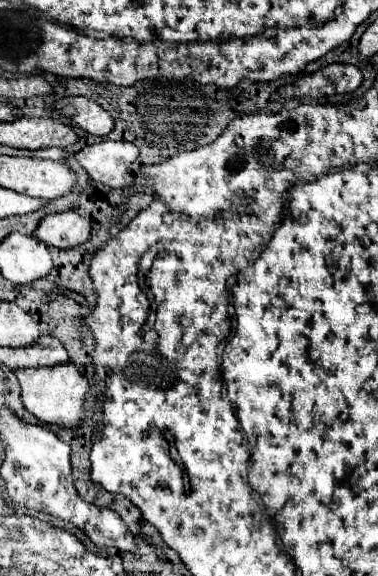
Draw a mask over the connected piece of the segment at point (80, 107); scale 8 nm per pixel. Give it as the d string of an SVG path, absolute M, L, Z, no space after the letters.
M65 97L57 101L57 111L91 135L105 137L115 127L113 117L99 103L87 97Z

